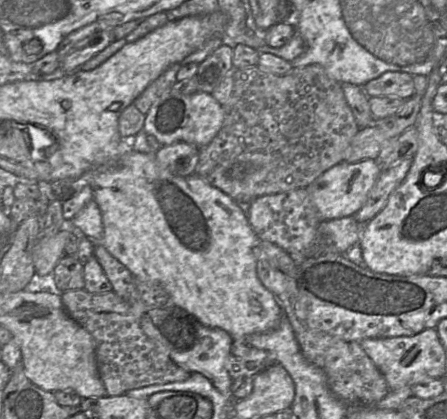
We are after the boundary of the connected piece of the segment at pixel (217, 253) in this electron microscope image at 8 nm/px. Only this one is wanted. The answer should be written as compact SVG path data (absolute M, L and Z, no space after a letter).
M124 151L111 168L98 174L89 185L103 223L103 237L99 242L135 279L162 286L175 306L192 314L210 328L228 332L234 341L254 333L275 328L283 317L283 310L273 293L264 286L257 274L253 248L257 244L246 213L237 202L212 186L196 173L180 177L160 167L155 153Z

